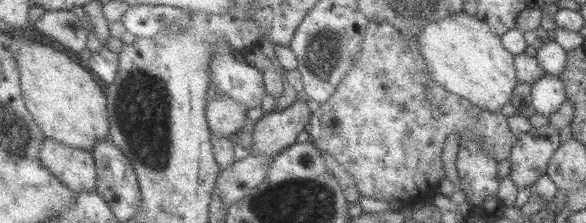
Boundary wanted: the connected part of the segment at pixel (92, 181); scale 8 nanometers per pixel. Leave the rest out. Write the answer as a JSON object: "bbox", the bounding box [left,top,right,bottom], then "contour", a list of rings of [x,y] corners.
{"bbox":[41,138,100,192],"contour":[[[47,138],[45,145],[42,146],[41,155],[45,167],[74,192],[98,190],[100,171],[92,152]]]}

